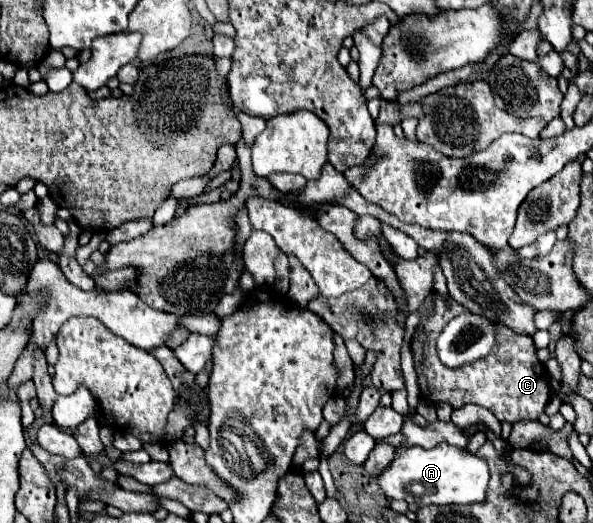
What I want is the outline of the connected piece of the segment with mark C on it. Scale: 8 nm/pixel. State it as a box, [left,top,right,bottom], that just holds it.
[412,293,550,423]

